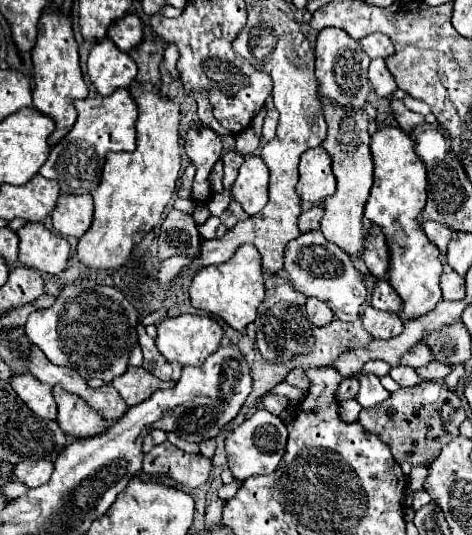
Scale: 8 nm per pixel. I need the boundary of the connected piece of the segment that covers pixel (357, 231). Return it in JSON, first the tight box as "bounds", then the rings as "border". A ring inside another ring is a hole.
{"bounds":[320,98,372,254],"border":[[[322,98],[324,118],[328,124],[328,136],[322,142],[322,148],[332,156],[332,168],[334,176],[338,180],[338,188],[334,196],[328,196],[324,200],[324,218],[320,224],[322,234],[338,244],[346,254],[362,254],[364,250],[364,204],[368,200],[370,188],[372,188],[372,154],[370,154],[370,134],[368,134],[368,114],[364,110],[350,110],[350,106],[334,106],[328,98]]]}

